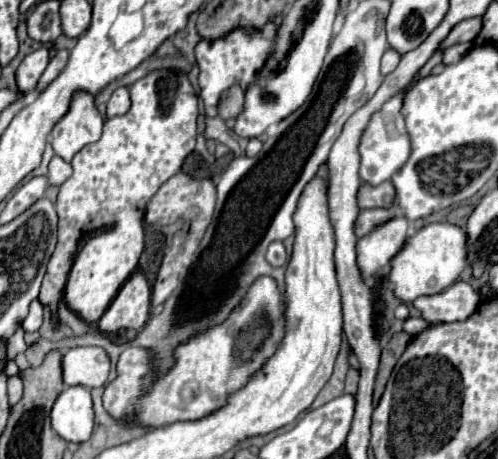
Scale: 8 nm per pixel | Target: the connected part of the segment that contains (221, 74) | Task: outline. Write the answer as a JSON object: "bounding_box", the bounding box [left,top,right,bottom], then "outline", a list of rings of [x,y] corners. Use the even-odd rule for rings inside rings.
{"bounding_box":[195,24,277,116],"outline":[[[267,24],[267,28],[263,28],[263,36],[247,36],[247,32],[231,32],[231,36],[225,36],[223,40],[213,40],[213,42],[201,40],[197,44],[195,56],[201,68],[199,86],[207,116],[217,116],[217,100],[223,90],[227,90],[231,84],[247,88],[247,84],[255,80],[255,72],[259,72],[263,60],[267,60],[267,52],[271,52],[271,44],[275,40],[275,28],[277,24]]]}

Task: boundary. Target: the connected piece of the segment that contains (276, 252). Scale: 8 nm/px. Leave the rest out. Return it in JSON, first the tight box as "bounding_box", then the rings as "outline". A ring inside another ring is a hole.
{"bounding_box":[267,242,287,266],"outline":[[[273,242],[267,252],[267,262],[271,266],[285,266],[287,264],[287,250],[283,242]]]}

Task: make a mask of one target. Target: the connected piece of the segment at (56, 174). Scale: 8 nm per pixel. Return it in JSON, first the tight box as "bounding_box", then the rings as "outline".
{"bounding_box":[47,156,73,186],"outline":[[[55,156],[55,158],[51,160],[51,164],[49,164],[49,174],[47,174],[49,186],[61,186],[61,184],[71,176],[71,172],[73,172],[71,164],[65,162],[63,158]]]}

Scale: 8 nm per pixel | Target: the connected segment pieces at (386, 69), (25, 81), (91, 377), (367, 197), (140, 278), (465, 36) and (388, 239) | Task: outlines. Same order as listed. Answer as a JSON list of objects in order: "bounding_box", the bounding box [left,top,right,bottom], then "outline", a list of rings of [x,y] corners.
[{"bounding_box":[381,50,401,76],"outline":[[[387,50],[387,52],[385,52],[385,56],[383,56],[383,60],[381,60],[381,74],[383,74],[383,76],[391,74],[391,72],[397,68],[399,60],[401,60],[401,56],[399,56],[397,52]]]},{"bounding_box":[17,48,49,94],"outline":[[[39,48],[39,50],[31,52],[29,56],[25,56],[25,60],[21,62],[21,66],[17,70],[19,92],[25,92],[25,94],[31,92],[37,86],[47,64],[49,64],[49,48]]]},{"bounding_box":[63,346,111,388],"outline":[[[77,346],[63,356],[63,382],[67,386],[99,388],[107,384],[111,360],[101,346]]]},{"bounding_box":[359,182,395,208],"outline":[[[391,182],[379,184],[375,188],[367,188],[363,184],[359,188],[359,208],[389,208],[395,202],[395,186]]]},{"bounding_box":[101,274,151,332],"outline":[[[133,274],[127,284],[119,290],[109,310],[101,316],[101,332],[117,332],[121,328],[139,330],[147,318],[151,308],[151,288],[143,274]]]},{"bounding_box":[441,16,481,50],"outline":[[[481,16],[463,20],[463,22],[459,22],[459,24],[451,30],[451,34],[445,38],[445,42],[441,44],[441,48],[445,50],[445,48],[449,48],[449,46],[453,46],[453,44],[457,44],[457,42],[473,42],[475,36],[479,34],[479,30],[481,30]]]},{"bounding_box":[357,216,407,280],"outline":[[[395,216],[395,220],[381,224],[375,232],[369,232],[357,242],[357,266],[363,280],[375,278],[401,252],[407,230],[407,218]]]}]

